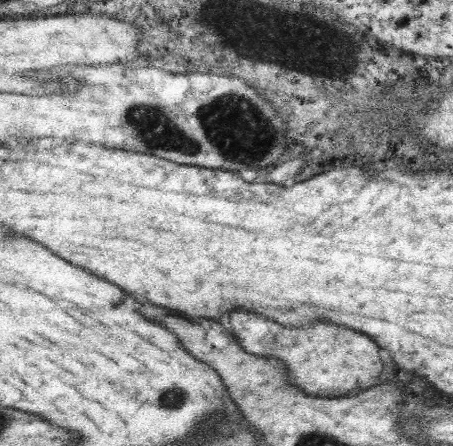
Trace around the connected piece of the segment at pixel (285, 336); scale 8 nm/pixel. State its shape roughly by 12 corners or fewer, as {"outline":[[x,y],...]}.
{"outline":[[232,311],[248,353],[310,395],[378,385],[380,347],[322,321],[288,329]]}

